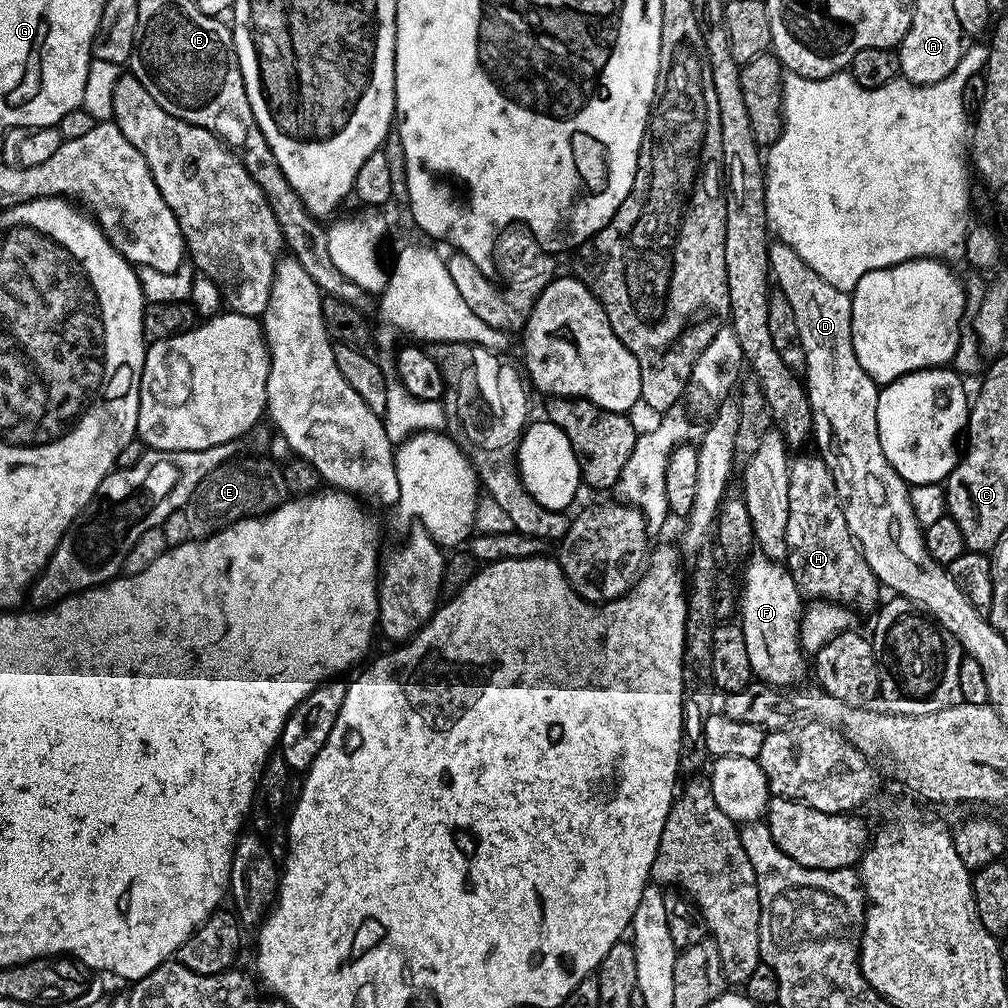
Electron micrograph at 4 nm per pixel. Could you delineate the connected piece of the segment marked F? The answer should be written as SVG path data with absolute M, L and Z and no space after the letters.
M756 554L751 557L743 565L744 568L744 584L742 580L742 587L738 592L738 623L740 629L742 630L742 634L746 638L746 655L750 657L750 666L752 667L753 677L757 681L764 681L765 684L777 685L777 686L796 686L801 683L800 680L804 676L804 671L809 671L810 664L808 664L804 659L806 659L805 653L802 651L800 647L800 618L802 615L802 597L800 594L800 588L794 582L794 578L792 577L791 572L788 571L787 567L783 563L777 562L775 560L768 559L767 556L763 554Z

